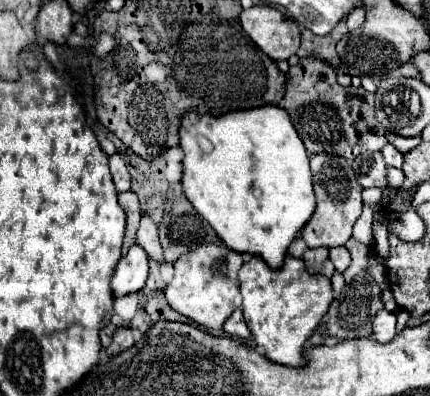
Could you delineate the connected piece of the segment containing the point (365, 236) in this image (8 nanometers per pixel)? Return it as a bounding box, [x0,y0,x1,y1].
[353,206,375,244]

